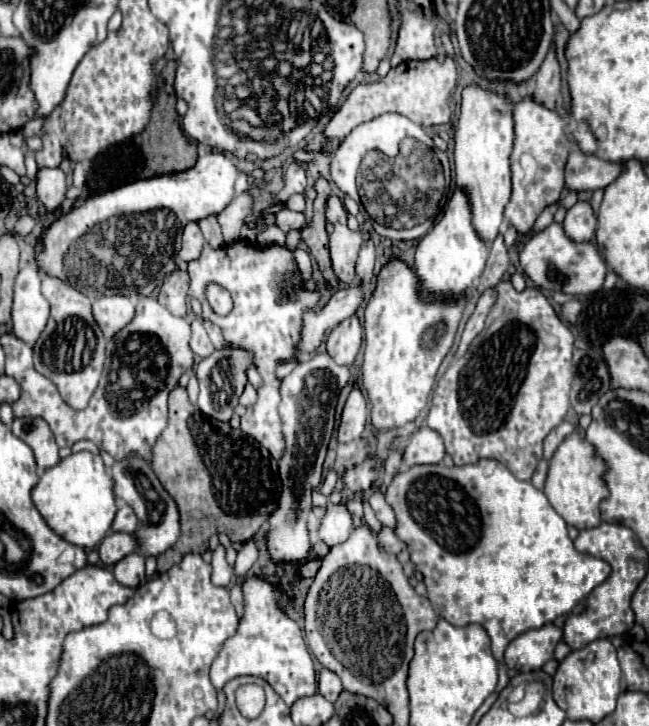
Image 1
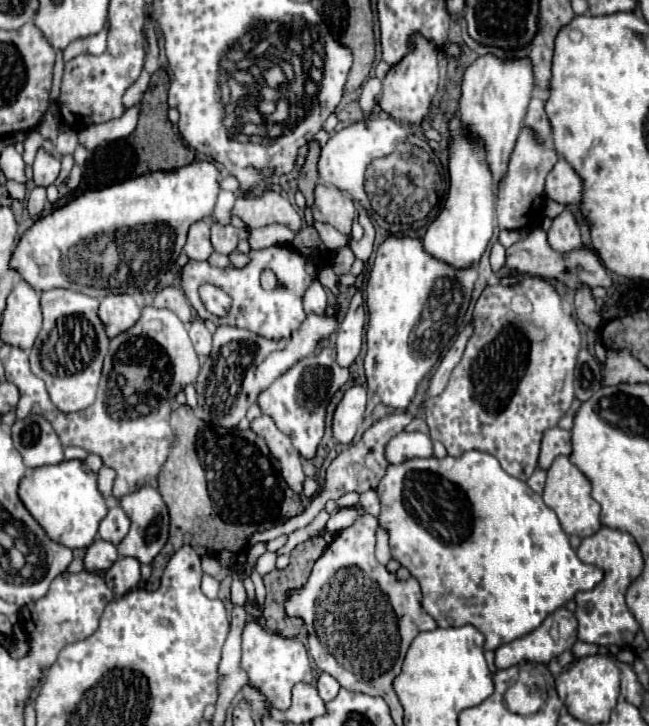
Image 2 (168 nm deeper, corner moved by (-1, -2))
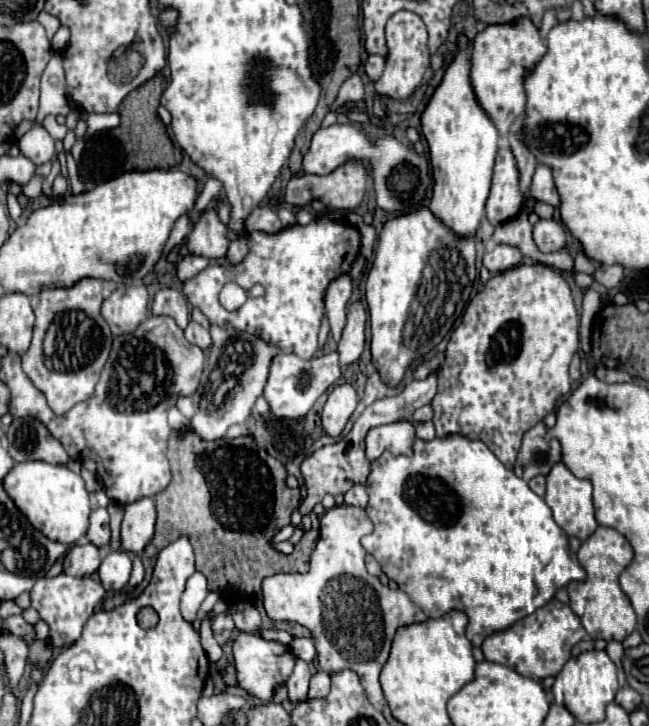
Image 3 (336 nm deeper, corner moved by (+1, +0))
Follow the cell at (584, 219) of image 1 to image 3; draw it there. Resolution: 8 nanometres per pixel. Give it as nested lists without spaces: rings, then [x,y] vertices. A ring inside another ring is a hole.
[[[554,218],[540,220],[534,226],[534,242],[542,252],[562,250],[566,246],[566,228]]]

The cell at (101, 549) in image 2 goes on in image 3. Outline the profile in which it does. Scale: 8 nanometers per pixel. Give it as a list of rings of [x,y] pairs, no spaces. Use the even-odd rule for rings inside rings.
[[[76,544],[72,546],[72,550],[64,556],[64,574],[70,574],[70,576],[90,576],[98,570],[102,562],[102,556],[100,556],[100,548],[94,546],[94,544]]]

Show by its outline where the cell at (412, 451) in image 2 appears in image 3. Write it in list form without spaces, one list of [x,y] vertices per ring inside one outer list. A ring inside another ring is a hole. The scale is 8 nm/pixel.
[[[396,422],[372,428],[372,432],[368,432],[366,436],[366,456],[368,460],[376,460],[384,450],[390,450],[392,454],[410,456],[414,452],[414,442],[416,428],[412,422]]]

